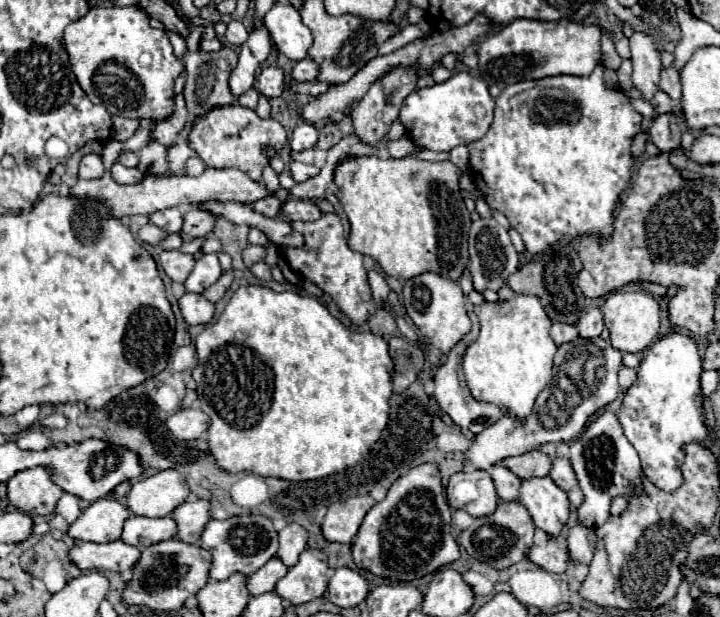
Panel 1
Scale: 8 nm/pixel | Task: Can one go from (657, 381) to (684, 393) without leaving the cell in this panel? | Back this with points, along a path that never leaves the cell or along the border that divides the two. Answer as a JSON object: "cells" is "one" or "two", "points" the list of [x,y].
{"cells":"one","points":[[672,378]]}

